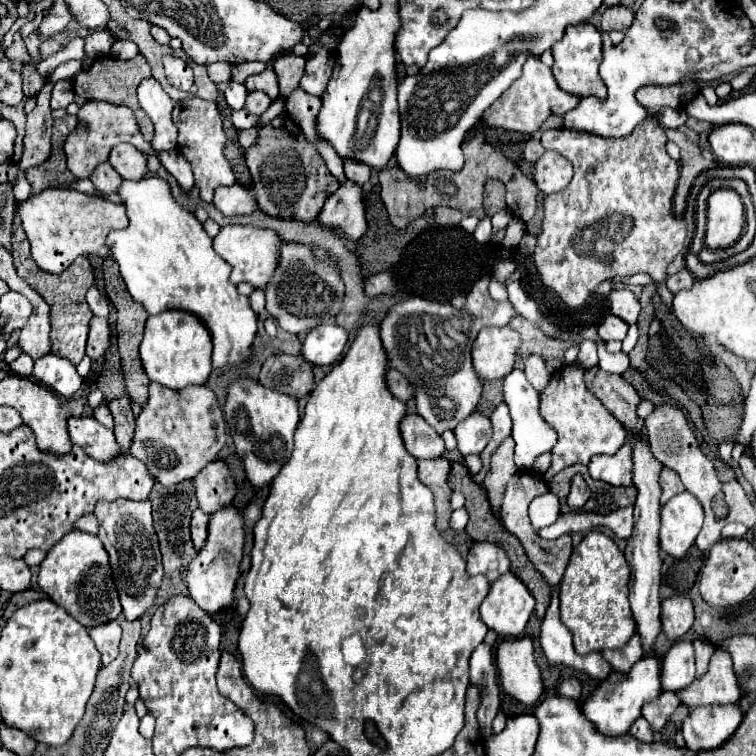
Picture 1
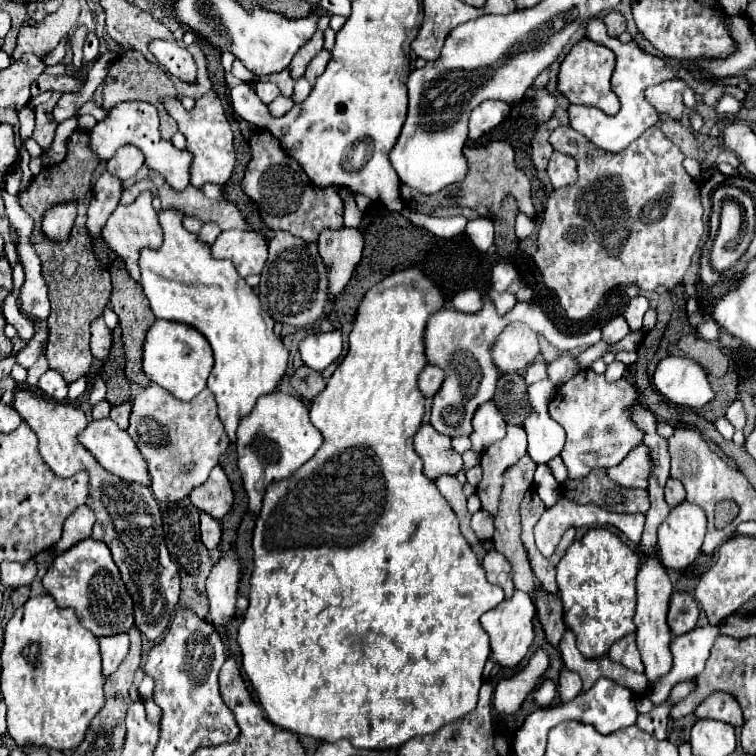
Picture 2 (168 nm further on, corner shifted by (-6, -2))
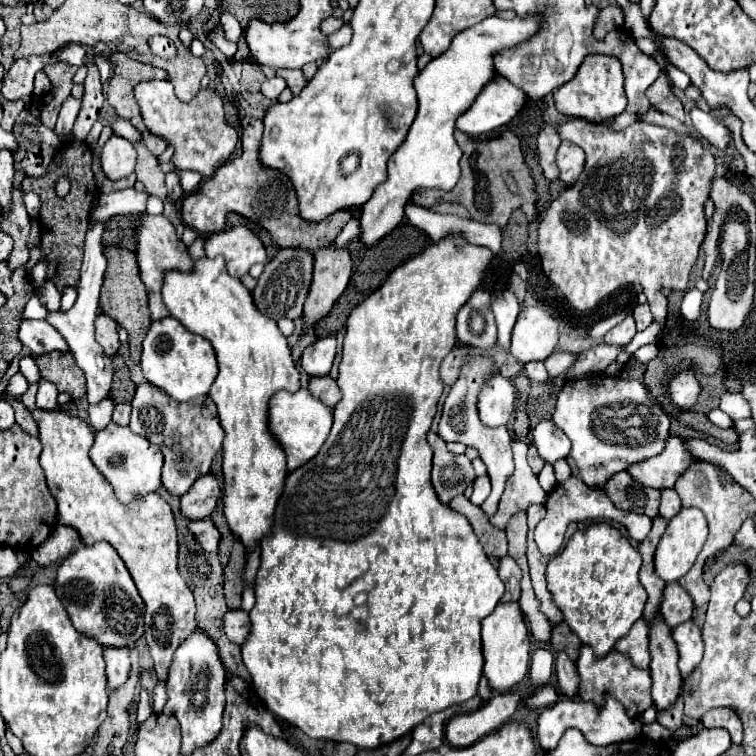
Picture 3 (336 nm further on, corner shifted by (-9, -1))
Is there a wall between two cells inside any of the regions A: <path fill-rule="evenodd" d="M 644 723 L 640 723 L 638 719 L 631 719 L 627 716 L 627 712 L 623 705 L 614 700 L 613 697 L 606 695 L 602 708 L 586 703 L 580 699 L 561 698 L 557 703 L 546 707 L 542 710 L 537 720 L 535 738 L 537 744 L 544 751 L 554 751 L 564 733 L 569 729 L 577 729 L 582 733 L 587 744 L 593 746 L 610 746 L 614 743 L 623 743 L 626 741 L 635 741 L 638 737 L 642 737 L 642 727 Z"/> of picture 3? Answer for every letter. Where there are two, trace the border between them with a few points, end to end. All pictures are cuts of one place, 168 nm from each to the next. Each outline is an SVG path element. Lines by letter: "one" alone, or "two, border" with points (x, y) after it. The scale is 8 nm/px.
A: one

